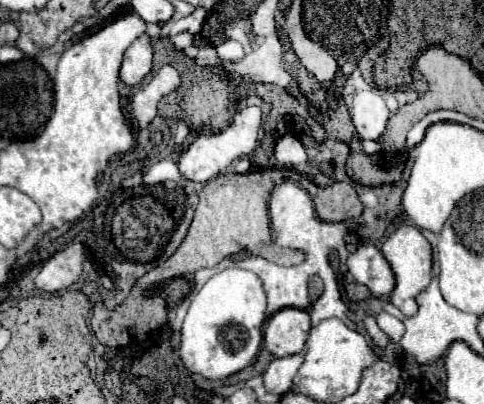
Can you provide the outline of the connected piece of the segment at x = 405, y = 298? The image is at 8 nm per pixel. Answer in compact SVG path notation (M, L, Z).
M401 224L381 246L383 256L387 258L387 262L391 264L391 270L395 274L395 290L391 294L391 302L407 316L413 316L417 312L417 304L415 304L415 296L427 288L427 284L431 282L431 244L429 240L421 234L421 230L417 226L411 224Z

